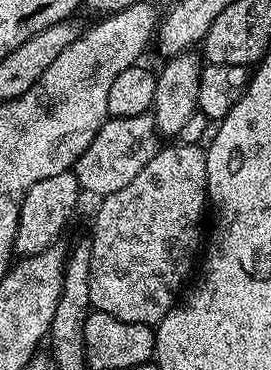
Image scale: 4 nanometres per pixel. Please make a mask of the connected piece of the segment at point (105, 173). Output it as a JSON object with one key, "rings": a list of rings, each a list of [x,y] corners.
{"rings":[[[150,113],[132,118],[108,117],[102,128],[93,136],[93,144],[85,148],[85,152],[75,161],[73,171],[78,182],[78,189],[91,194],[106,196],[113,192],[121,192],[155,153],[161,149],[161,135],[155,128],[154,117]]]}

